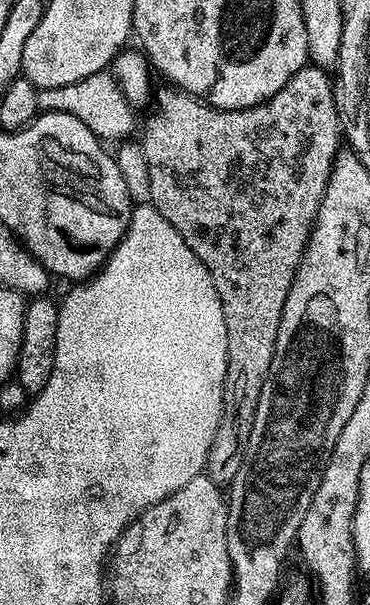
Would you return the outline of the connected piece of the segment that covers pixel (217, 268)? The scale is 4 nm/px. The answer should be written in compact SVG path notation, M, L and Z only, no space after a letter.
M308 64L299 69L295 75L285 84L285 88L281 88L271 98L266 98L261 104L250 106L244 110L218 110L216 106L208 104L204 99L195 98L191 94L185 93L184 90L178 89L170 84L163 84L163 87L156 89L153 94L153 106L155 102L155 111L147 118L147 127L143 130L143 162L147 165L147 190L151 193L149 198L150 205L157 208L157 212L161 212L161 216L165 216L165 220L169 220L169 224L173 224L173 228L177 228L177 232L181 232L181 240L185 240L185 244L189 244L191 251L197 256L197 260L201 260L201 264L205 264L205 268L209 272L209 276L213 280L213 288L217 288L217 296L221 300L221 308L225 316L225 332L227 333L227 371L225 372L225 384L223 385L223 415L221 416L221 424L217 428L217 436L213 436L213 444L209 448L209 456L207 457L206 475L212 478L213 481L220 484L229 484L237 476L237 472L243 463L243 447L249 444L249 432L253 432L253 416L257 412L257 400L261 396L261 388L265 376L269 372L269 364L273 360L273 348L277 344L277 328L281 324L281 312L285 308L285 300L289 288L293 284L295 274L299 270L299 262L303 258L303 249L307 246L308 240L311 238L311 227L315 225L315 217L319 211L321 200L325 196L325 188L327 181L331 175L331 168L335 165L335 155L341 149L341 127L339 125L339 113L335 107L335 91L333 89L332 79L329 77L326 69L320 68L314 64Z

